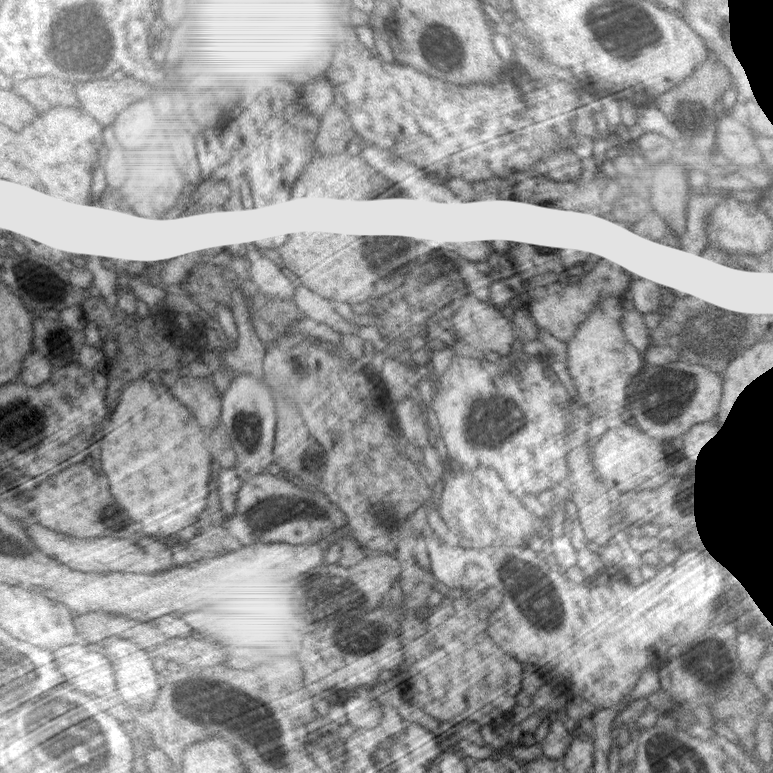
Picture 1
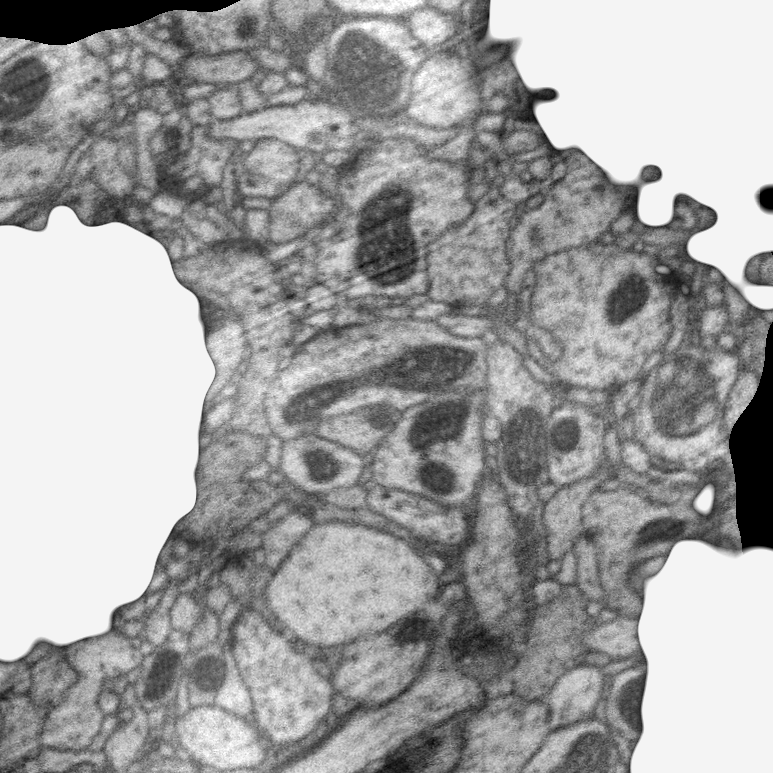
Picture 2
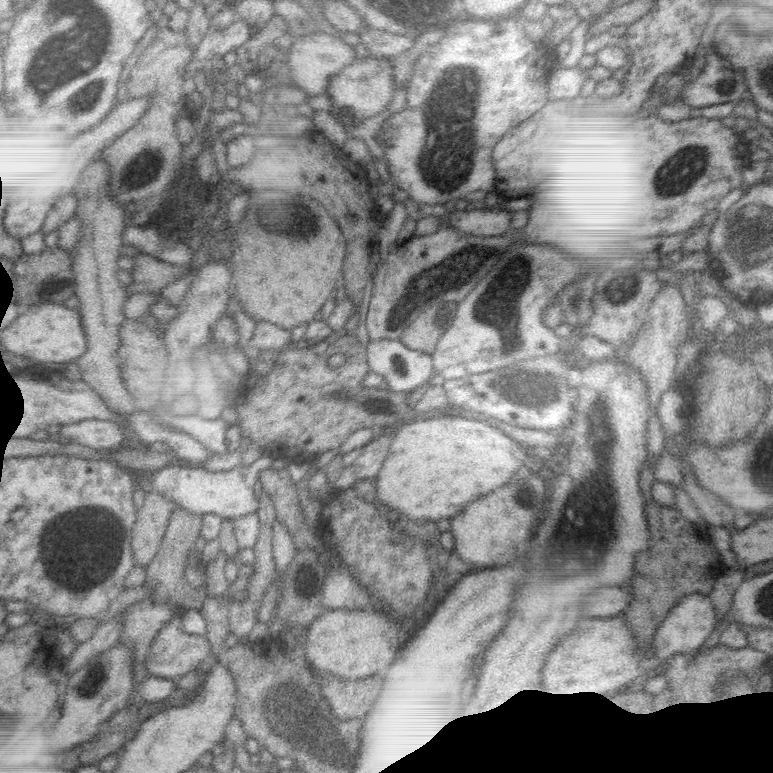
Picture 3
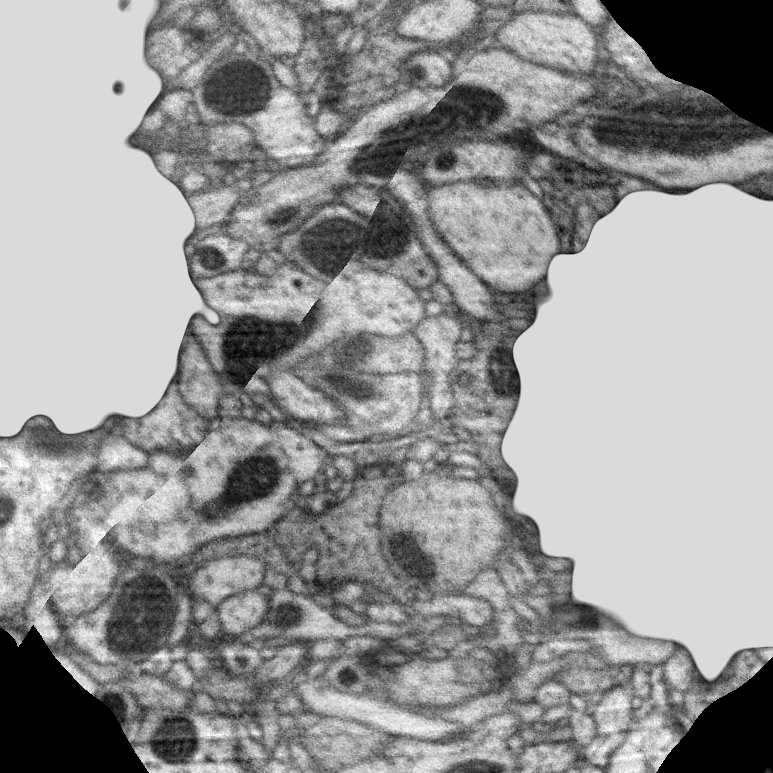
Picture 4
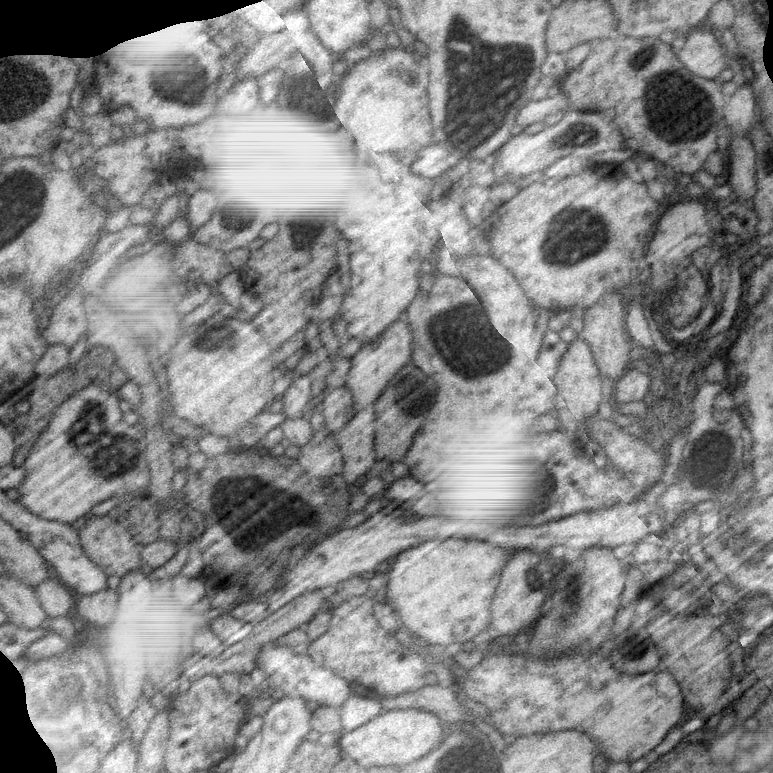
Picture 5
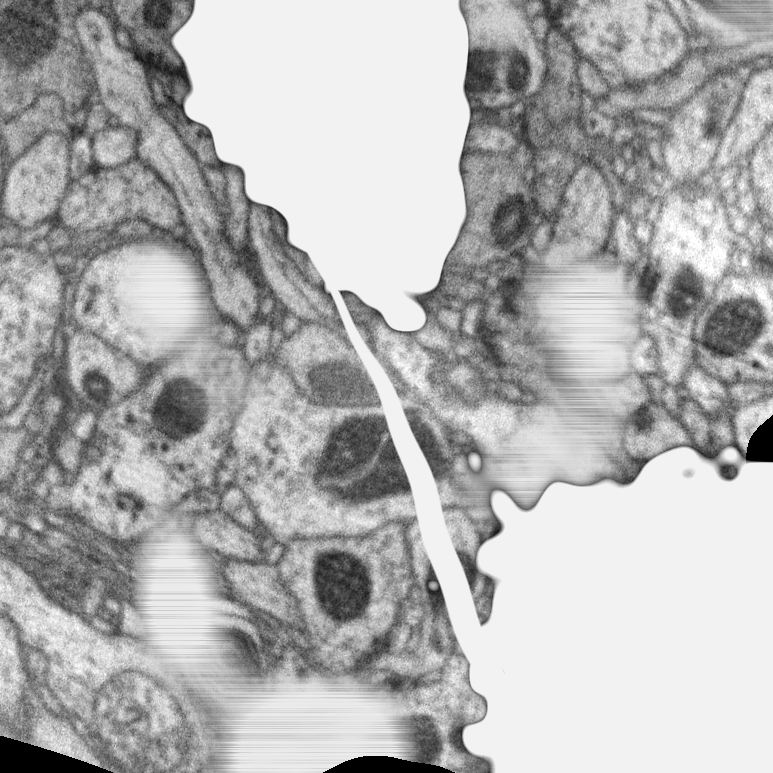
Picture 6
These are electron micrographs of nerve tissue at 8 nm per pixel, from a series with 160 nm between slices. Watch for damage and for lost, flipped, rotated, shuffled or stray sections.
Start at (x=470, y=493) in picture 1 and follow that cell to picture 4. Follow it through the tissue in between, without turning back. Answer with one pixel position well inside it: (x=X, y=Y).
(x=168, y=421)

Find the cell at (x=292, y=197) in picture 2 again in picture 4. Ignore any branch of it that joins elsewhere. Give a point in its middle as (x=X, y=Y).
(x=218, y=580)

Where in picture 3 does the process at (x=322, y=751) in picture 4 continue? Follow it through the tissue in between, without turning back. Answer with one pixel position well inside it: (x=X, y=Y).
(x=143, y=161)

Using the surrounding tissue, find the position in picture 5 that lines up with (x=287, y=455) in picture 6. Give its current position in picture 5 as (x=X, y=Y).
(x=498, y=382)

